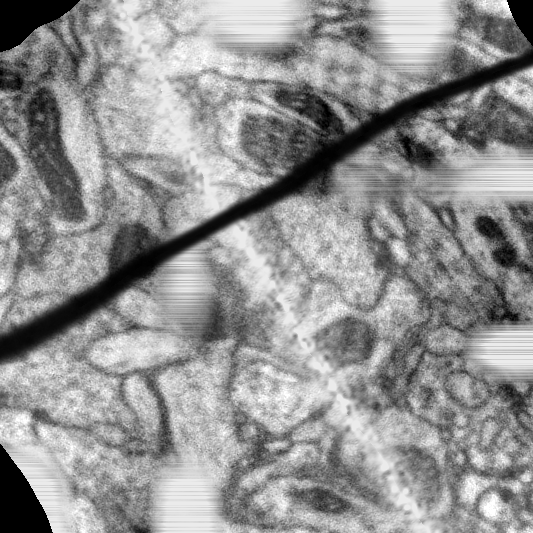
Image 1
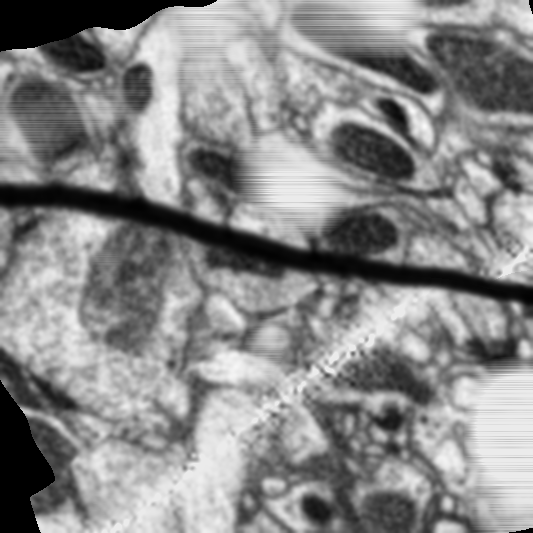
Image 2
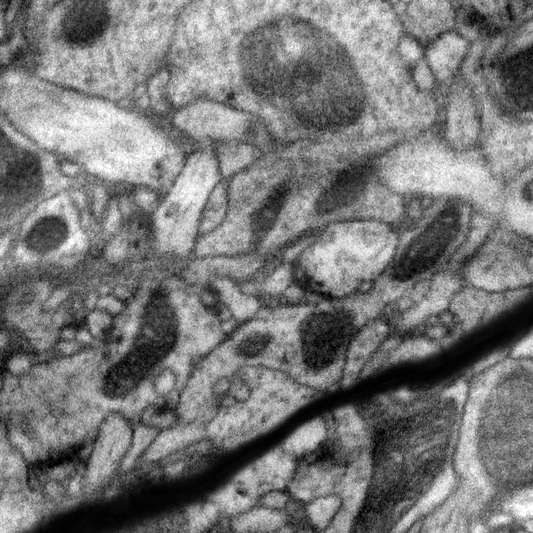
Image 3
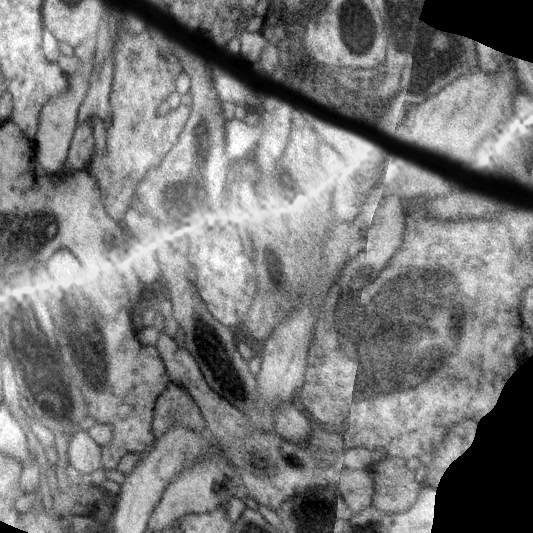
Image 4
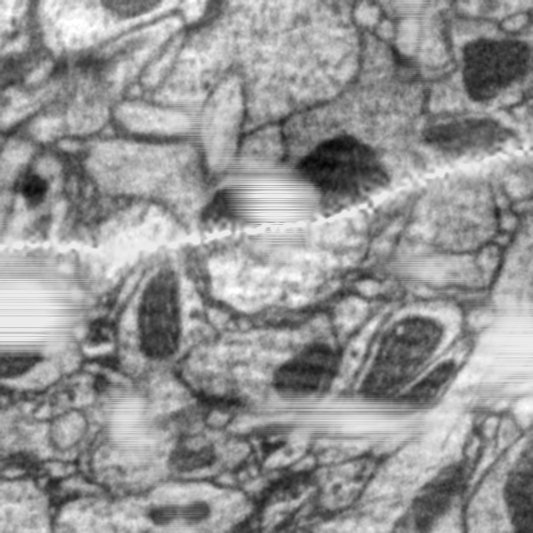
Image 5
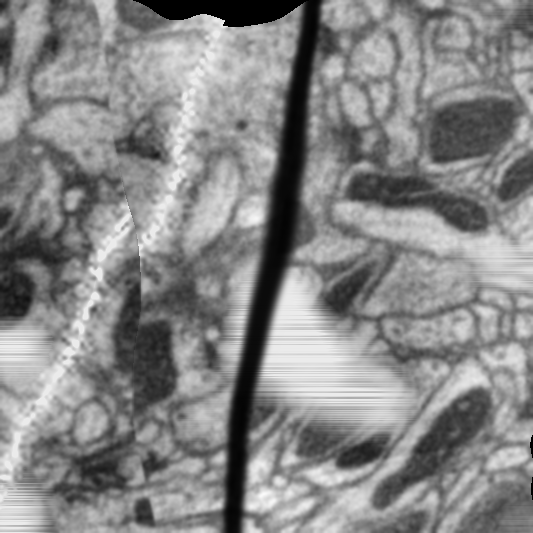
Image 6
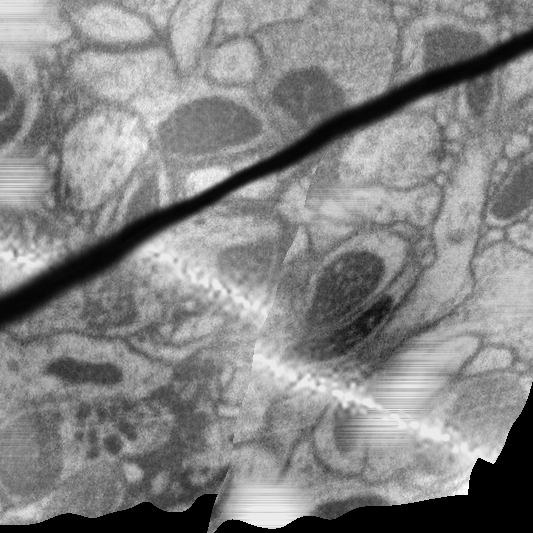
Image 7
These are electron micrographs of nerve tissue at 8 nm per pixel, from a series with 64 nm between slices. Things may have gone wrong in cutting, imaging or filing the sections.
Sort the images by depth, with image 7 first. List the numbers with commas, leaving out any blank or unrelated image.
7, 5, 1, 6, 2, 3, 4

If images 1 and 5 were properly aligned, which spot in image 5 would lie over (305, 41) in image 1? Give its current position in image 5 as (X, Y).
(476, 417)

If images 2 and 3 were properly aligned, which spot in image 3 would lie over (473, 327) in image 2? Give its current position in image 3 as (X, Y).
(172, 461)

